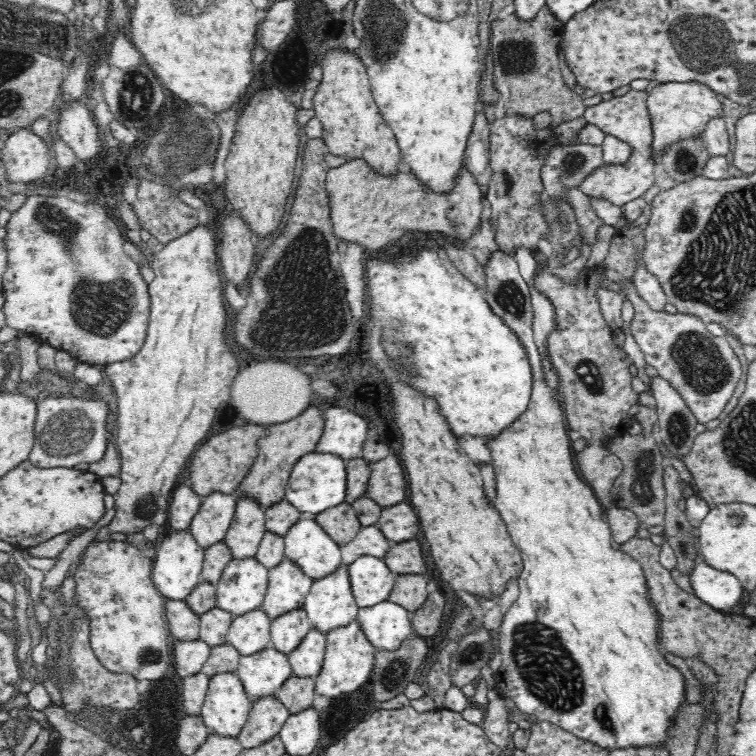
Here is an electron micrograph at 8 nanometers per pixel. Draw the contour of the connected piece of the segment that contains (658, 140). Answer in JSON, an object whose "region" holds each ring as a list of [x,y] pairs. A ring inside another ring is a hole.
{"region":[[[684,82],[660,83],[647,94],[646,106],[651,120],[652,150],[650,158],[659,162],[660,156],[672,146],[682,140],[700,140],[710,120],[722,118],[724,108],[718,96],[706,84],[686,84]]]}

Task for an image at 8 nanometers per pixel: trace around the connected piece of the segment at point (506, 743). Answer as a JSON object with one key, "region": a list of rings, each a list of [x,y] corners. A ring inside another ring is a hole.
{"region":[[[494,688],[487,693],[488,703],[486,718],[482,719],[481,726],[486,736],[498,747],[501,752],[512,750],[514,744],[510,740],[511,733],[508,731],[510,724],[510,714],[508,714],[508,706],[506,706],[506,698]]]}

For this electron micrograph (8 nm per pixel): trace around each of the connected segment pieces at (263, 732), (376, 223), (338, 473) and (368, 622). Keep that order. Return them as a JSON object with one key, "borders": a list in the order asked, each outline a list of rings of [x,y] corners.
{"borders":[[[[274,696],[258,700],[250,709],[248,720],[242,732],[237,736],[243,749],[261,747],[279,736],[291,714]]],[[[347,160],[348,164],[342,164],[338,168],[329,170],[325,181],[325,189],[328,195],[329,215],[333,224],[333,231],[342,242],[346,244],[355,244],[356,246],[375,255],[387,249],[390,249],[391,243],[401,239],[408,230],[420,230],[425,232],[438,231],[445,232],[456,242],[462,242],[467,249],[470,248],[470,240],[473,239],[474,232],[482,226],[482,204],[483,194],[480,192],[476,181],[472,175],[465,169],[462,162],[462,174],[458,186],[454,192],[448,195],[435,195],[427,190],[422,184],[414,180],[414,176],[404,172],[398,172],[394,179],[386,179],[374,172],[363,160]]],[[[316,452],[302,456],[293,468],[286,485],[285,499],[300,512],[320,514],[333,506],[345,502],[346,464],[333,455],[316,455]]],[[[388,600],[359,609],[357,623],[366,640],[378,651],[394,652],[404,640],[414,636],[410,613],[403,606]]]]}

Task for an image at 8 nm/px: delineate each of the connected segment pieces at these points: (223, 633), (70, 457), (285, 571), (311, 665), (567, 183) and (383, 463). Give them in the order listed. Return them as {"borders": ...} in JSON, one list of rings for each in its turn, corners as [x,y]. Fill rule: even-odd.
{"borders":[[[[218,607],[212,608],[210,612],[199,617],[199,640],[211,649],[214,646],[224,646],[227,644],[227,634],[232,620],[234,616],[229,612],[224,612]]],[[[44,398],[37,404],[34,444],[29,455],[31,467],[40,469],[74,468],[80,463],[100,462],[106,452],[109,406],[103,399]]],[[[284,558],[269,570],[268,588],[260,609],[271,621],[298,611],[303,608],[312,583],[294,563]]],[[[314,628],[310,629],[297,650],[287,656],[294,677],[315,680],[320,675],[325,660],[326,642],[327,635]]],[[[564,145],[554,148],[542,168],[544,194],[552,200],[552,204],[568,204],[566,192],[570,188],[579,189],[581,183],[602,164],[603,150],[598,145]]],[[[394,456],[370,463],[369,469],[366,496],[370,500],[382,508],[393,507],[406,500],[404,470]]]]}

